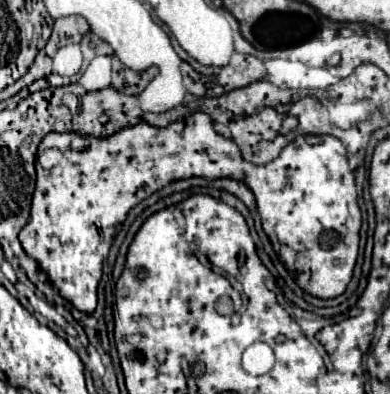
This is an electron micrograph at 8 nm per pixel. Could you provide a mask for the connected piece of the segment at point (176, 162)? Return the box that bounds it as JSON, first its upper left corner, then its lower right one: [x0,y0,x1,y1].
[19,113,361,313]

